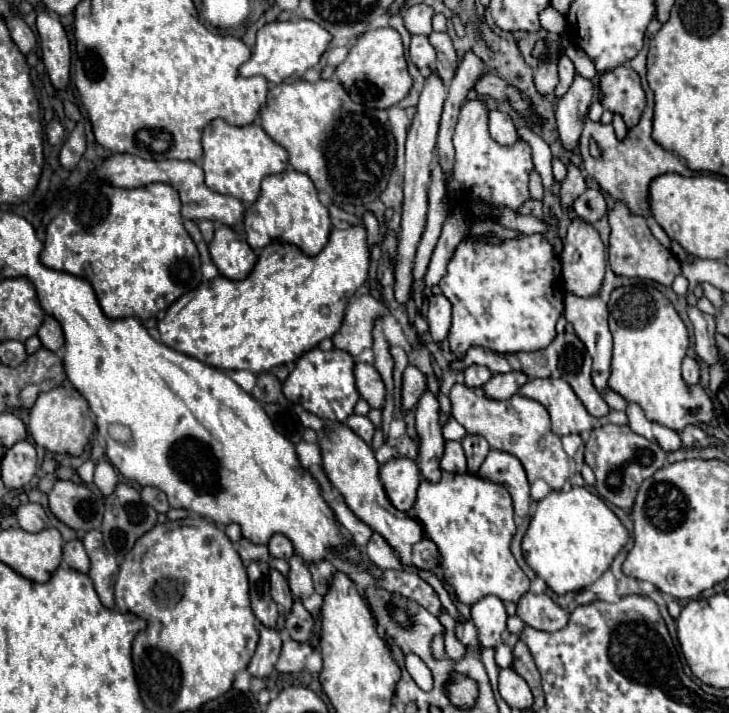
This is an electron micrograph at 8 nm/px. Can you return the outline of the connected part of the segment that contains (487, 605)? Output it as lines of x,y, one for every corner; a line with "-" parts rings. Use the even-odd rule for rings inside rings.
494,595
482,597
472,605
470,621
478,631
480,649
496,647
502,641
502,633
506,631
506,619
508,615
504,603

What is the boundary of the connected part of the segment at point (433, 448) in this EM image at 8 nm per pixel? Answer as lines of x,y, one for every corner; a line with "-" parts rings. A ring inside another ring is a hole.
426,389
416,405
416,433
420,437
418,467
422,477
430,477
430,481
438,481
440,457
444,449
444,437
438,417
440,417
438,399
432,391

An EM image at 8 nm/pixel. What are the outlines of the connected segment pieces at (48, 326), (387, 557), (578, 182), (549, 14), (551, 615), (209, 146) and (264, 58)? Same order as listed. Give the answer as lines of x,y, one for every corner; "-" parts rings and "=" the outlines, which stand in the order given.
46,317
42,327
38,329
38,337
42,341
42,345
50,351
58,351
62,345
64,345
64,333
62,333
62,327
60,323
54,319
54,317
=
372,533
370,543
366,545
366,553
368,553
370,561
374,561
382,571
384,569
400,569
402,567
402,563
398,559
398,555
394,553
394,549
378,533
=
574,163
566,165
568,173
566,179
560,183
560,205
562,209
570,209
570,201
574,201
574,197
582,195
586,191
586,179
580,167
576,167
=
546,7
542,13
540,13
540,25
554,33
554,35
560,35
564,29
566,29
566,21
564,17
554,9
554,7
=
526,593
518,601
516,615
530,627
540,631
558,631
566,627
566,621
570,617
568,611
558,607
548,595
534,595
=
214,119
204,129
202,147
202,169
206,173
206,185
222,195
232,195
248,205
252,205
258,199
260,183
264,177
282,173
288,167
286,149
274,143
256,123
246,127
234,127
228,125
224,119
=
292,19
292,21
274,21
274,23
266,23
256,37
256,47
254,53
250,57
250,61
246,61
240,67
240,75
242,77
254,77
254,75
262,75
266,77
270,83
284,83
284,81
294,81
294,79
302,79
302,75
306,73
306,69
314,67
322,53
328,49
332,37
330,33
326,33
326,29
322,29
316,21
306,21
306,19

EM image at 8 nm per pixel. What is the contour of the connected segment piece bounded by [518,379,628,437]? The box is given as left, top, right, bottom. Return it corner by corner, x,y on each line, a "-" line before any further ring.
532,379
528,381
526,385
520,387
518,395
522,397
528,397
528,399
534,399
538,403
542,403
546,407
546,411
550,413
550,419
552,419
552,431
556,435
570,435
570,433
584,433
584,431
592,431
596,427
606,425
608,423
614,423
617,425
627,425
628,419
624,411
610,410
607,416
598,418
592,417
586,407
582,405
582,401
576,397
576,393
572,391
572,387
564,381
564,379

